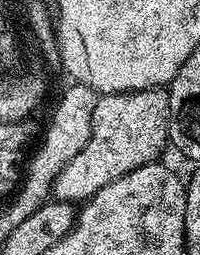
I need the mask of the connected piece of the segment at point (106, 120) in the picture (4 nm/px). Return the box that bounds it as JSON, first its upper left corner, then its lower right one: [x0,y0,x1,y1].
[53,89,170,204]

